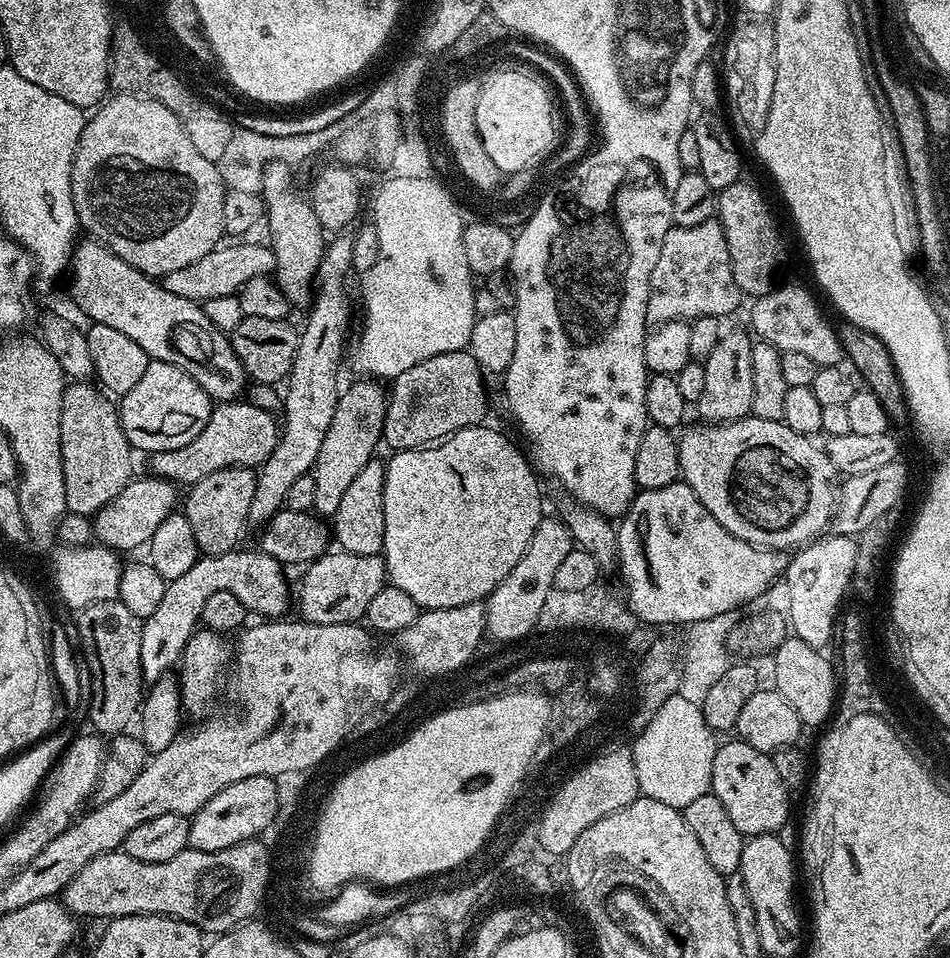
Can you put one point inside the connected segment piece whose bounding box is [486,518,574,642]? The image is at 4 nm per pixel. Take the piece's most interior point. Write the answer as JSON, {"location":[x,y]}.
{"location":[512,609]}

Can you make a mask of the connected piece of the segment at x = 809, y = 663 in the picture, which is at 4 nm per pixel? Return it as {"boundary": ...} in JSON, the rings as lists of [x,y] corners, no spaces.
{"boundary":[[[789,635],[775,650],[772,664],[772,672],[776,675],[775,691],[782,694],[782,698],[786,698],[786,702],[790,702],[790,706],[794,706],[794,710],[798,714],[801,725],[816,728],[819,724],[827,725],[830,717],[833,715],[834,709],[838,704],[838,676],[834,671],[832,673],[832,664],[824,657],[825,653],[821,649],[814,646],[806,646],[806,642],[802,642],[797,636]]]}

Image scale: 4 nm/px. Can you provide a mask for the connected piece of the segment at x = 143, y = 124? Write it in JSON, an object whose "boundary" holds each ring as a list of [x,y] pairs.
{"boundary":[[[116,94],[105,99],[85,119],[72,163],[72,197],[81,229],[105,244],[122,262],[153,278],[198,262],[221,243],[222,202],[226,187],[217,161],[205,158],[190,142],[184,122],[166,106],[139,94]]]}

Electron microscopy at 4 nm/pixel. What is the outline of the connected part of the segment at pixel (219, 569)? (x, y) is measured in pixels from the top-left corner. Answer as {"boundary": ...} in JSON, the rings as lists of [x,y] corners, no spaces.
{"boundary":[[[254,550],[254,552],[240,551],[223,552],[217,556],[201,555],[190,566],[190,570],[186,571],[186,574],[167,581],[162,602],[155,608],[154,614],[150,614],[149,617],[142,620],[142,674],[145,681],[156,681],[179,665],[180,658],[184,655],[184,647],[188,645],[188,640],[192,633],[197,631],[200,624],[202,606],[206,602],[206,598],[210,598],[210,594],[233,592],[238,598],[238,602],[242,602],[242,606],[247,608],[249,613],[256,615],[257,612],[260,615],[257,617],[260,618],[280,618],[287,613],[284,611],[287,610],[288,603],[291,600],[293,603],[294,596],[293,593],[292,596],[288,593],[288,580],[284,577],[284,572],[286,572],[285,565],[261,550]]]}

